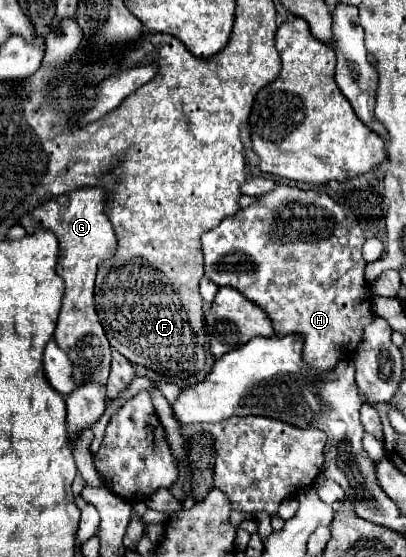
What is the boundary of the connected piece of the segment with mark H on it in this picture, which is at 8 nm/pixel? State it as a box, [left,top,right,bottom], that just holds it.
[201,184,375,372]

